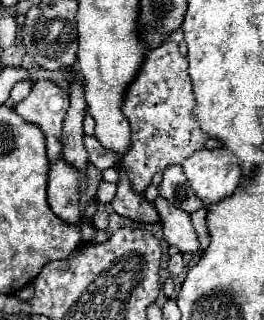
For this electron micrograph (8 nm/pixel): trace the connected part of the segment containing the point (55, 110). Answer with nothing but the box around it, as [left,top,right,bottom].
[16,81,68,163]

